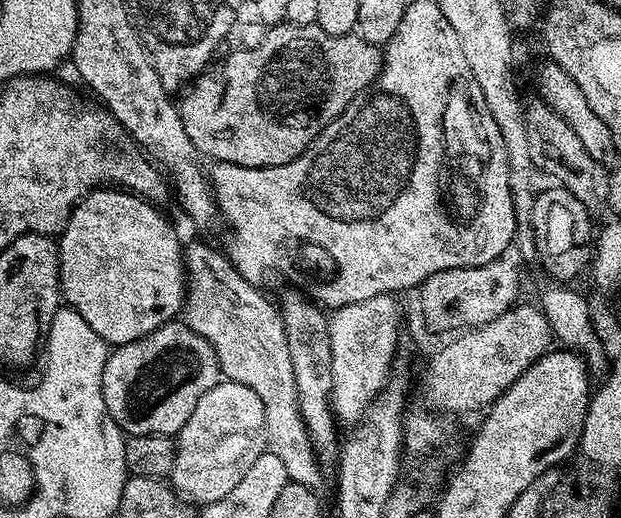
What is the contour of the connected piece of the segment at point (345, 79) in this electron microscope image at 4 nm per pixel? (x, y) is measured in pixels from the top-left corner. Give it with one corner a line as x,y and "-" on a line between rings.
287,20
279,25
271,25
265,32
267,34
263,36
259,46
254,46
251,50
234,50
219,66
214,64
203,70
193,82
185,87
184,93
181,95
181,97
183,96
182,102
180,98
177,103
180,116
184,120
184,132
188,132
188,140
192,140
192,144
203,159
210,158
209,160
214,162
240,164
244,168
264,168
265,166
288,164
292,160
296,160
296,156
303,154
316,140
316,136
320,136
323,128
332,124
332,120
339,118
344,112
344,108
348,108
348,104
352,104
362,91
370,89
370,85
378,79
378,74
382,71
383,51
357,33
328,36
328,32
321,30
317,24
295,26

